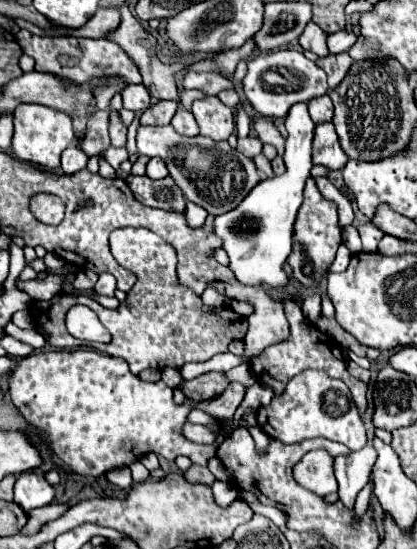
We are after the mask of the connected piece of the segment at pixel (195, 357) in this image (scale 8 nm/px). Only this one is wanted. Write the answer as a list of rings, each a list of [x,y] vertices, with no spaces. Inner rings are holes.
[[[117,229],[111,233],[111,251],[113,257],[125,269],[133,271],[139,277],[137,287],[129,291],[127,299],[117,309],[105,309],[103,305],[99,305],[97,301],[93,301],[83,293],[57,293],[51,301],[33,303],[31,309],[35,315],[35,325],[49,333],[47,345],[67,351],[87,345],[101,353],[125,359],[129,363],[131,373],[139,375],[147,367],[181,369],[181,365],[189,361],[207,361],[213,355],[227,351],[231,339],[245,337],[247,331],[245,317],[237,315],[231,307],[209,309],[207,305],[201,303],[199,295],[195,295],[187,287],[177,285],[175,249],[169,243],[165,243],[159,235],[147,229]],[[75,303],[87,305],[97,313],[99,321],[111,333],[111,343],[81,341],[67,333],[65,311]]]

